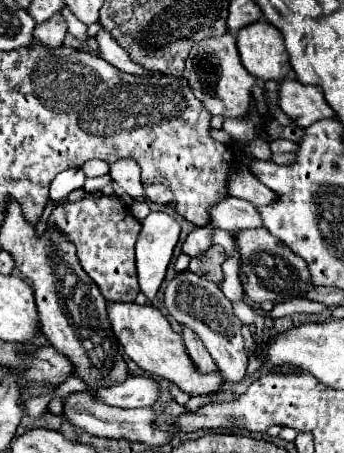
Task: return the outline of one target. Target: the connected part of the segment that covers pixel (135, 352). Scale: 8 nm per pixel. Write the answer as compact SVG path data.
M108 303L108 319L112 323L114 335L122 343L126 355L144 371L164 377L176 383L180 389L192 395L202 393L218 393L222 385L220 373L198 373L186 353L182 337L172 331L168 319L152 305L136 305L136 303Z

